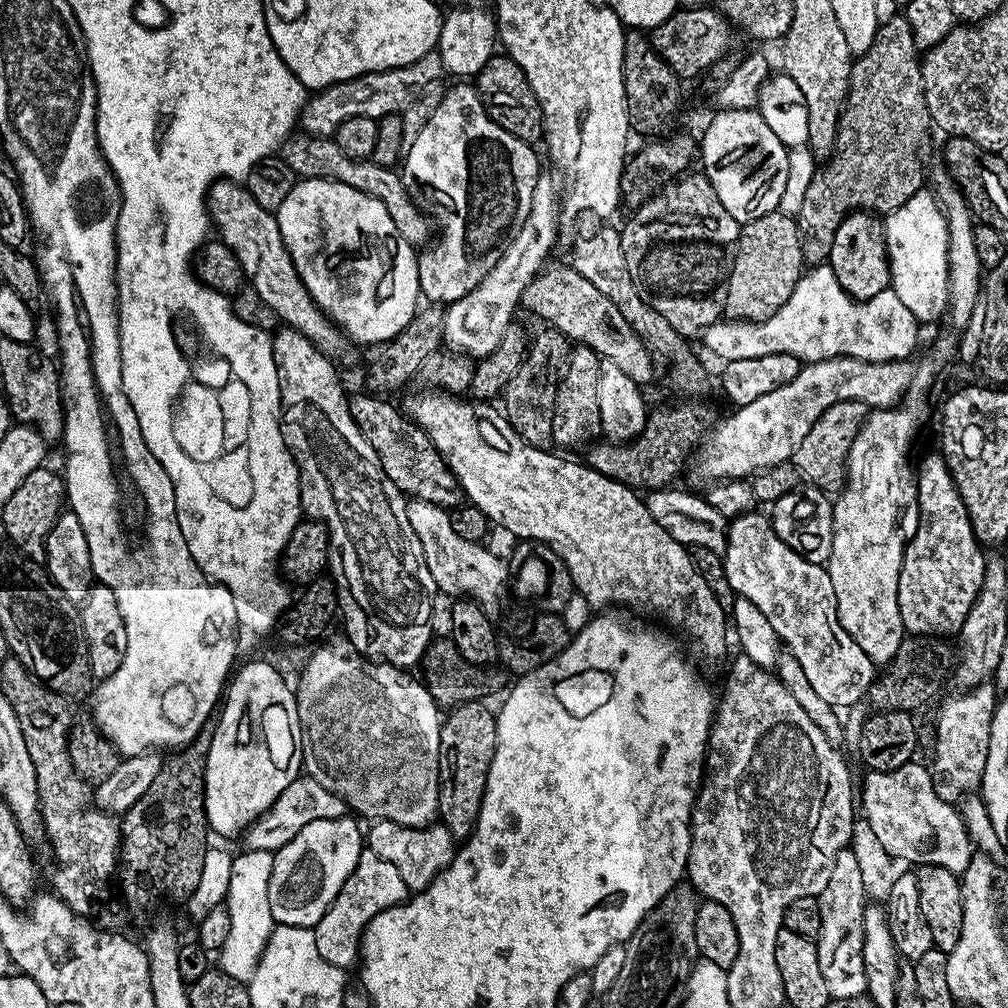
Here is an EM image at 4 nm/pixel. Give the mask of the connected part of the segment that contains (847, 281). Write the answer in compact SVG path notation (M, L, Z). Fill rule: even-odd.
M862 211L848 215L834 234L826 262L834 270L834 278L838 278L838 286L842 286L845 294L854 300L869 300L874 294L889 291L892 275L881 217Z

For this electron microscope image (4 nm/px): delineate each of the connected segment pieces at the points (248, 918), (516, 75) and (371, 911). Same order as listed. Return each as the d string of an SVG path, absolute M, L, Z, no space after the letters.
M266 850L241 851L232 857L230 870L230 886L228 887L228 913L230 914L230 935L218 953L219 971L230 974L230 978L238 978L247 982L254 974L258 962L262 958L262 950L270 938L274 921L270 914L270 870L273 853Z
M493 54L482 66L482 70L474 78L476 93L480 95L480 101L484 107L484 112L502 130L514 134L514 138L526 141L527 144L535 145L544 139L544 115L542 106L530 90L530 82L512 57L507 54Z
M361 851L358 866L354 866L350 878L342 882L342 890L338 890L334 902L330 902L312 929L314 942L318 942L318 954L322 954L322 958L334 966L351 969L351 964L357 963L360 955L360 941L364 938L366 926L382 910L404 903L409 895L410 890L406 882L402 882L402 874L398 874L394 862L386 862L386 858L380 858L373 852Z

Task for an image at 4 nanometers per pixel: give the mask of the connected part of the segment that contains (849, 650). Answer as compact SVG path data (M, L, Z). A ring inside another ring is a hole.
M753 510L744 516L737 516L728 526L728 545L725 546L722 555L726 578L733 593L748 598L762 610L767 621L774 626L783 647L798 660L807 681L823 701L828 702L835 710L848 708L859 700L861 703L867 697L868 688L873 680L877 679L878 668L839 621L834 582L830 582L827 567L806 562L806 558L790 550L790 546L786 546L782 538L778 538L778 534L772 528L771 519L767 515L759 516L758 513L759 511Z

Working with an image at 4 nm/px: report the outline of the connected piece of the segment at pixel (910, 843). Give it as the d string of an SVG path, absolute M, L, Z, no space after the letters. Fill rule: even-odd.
M913 762L898 766L898 770L865 771L863 773L865 775L864 790L861 796L860 793L858 796L859 801L861 798L864 802L863 819L868 820L875 837L882 842L889 855L904 860L905 865L933 864L951 872L963 874L972 861L974 844L969 839L968 829L960 812L944 801L947 799L938 791L933 773L927 767L925 768L919 762Z

